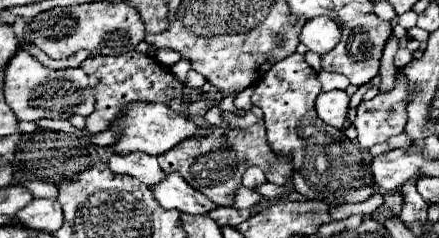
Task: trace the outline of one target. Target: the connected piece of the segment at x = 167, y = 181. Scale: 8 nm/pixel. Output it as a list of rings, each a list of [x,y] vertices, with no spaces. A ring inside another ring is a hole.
[[[166,173],[166,177],[152,187],[152,193],[164,209],[178,209],[190,215],[204,215],[214,207],[206,195],[192,189],[178,173]]]

